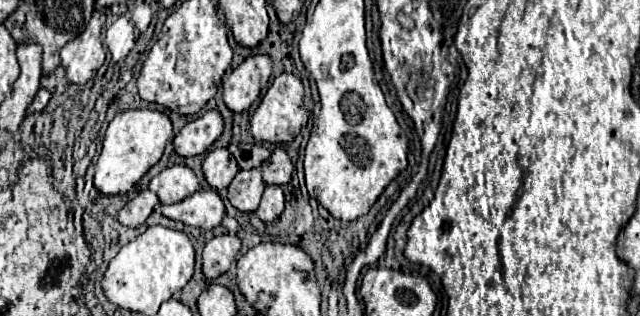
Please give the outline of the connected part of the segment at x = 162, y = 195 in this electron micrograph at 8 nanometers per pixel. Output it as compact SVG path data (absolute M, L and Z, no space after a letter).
M173 165L155 175L149 189L157 193L161 203L177 203L199 189L197 175L187 165Z

